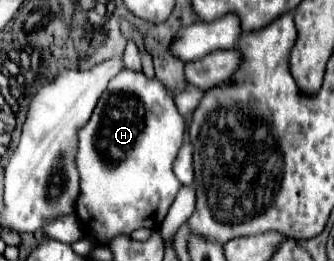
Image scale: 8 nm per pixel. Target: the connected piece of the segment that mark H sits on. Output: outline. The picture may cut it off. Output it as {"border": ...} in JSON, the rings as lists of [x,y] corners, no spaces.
{"border":[[[139,70],[119,72],[99,98],[91,120],[83,126],[83,130],[79,130],[77,168],[81,174],[81,194],[77,200],[77,216],[83,228],[95,232],[103,244],[109,244],[111,236],[117,236],[119,232],[131,234],[137,228],[159,230],[169,206],[183,188],[173,172],[173,162],[183,144],[183,134],[185,120],[159,78],[147,78]]]}

